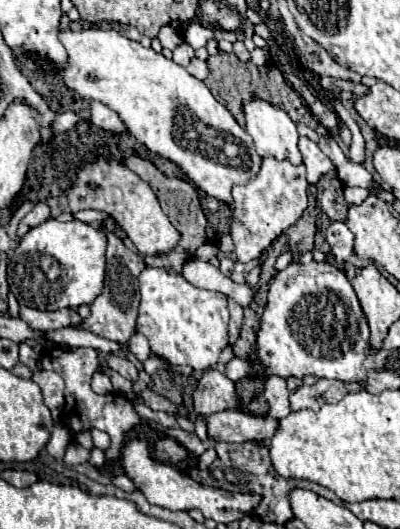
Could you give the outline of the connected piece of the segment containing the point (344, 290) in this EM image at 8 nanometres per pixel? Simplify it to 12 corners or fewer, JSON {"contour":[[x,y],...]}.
{"contour":[[289,264],[253,358],[225,376],[365,380],[369,324],[345,272]]}

